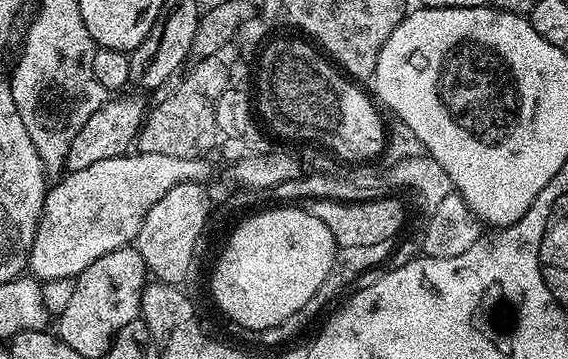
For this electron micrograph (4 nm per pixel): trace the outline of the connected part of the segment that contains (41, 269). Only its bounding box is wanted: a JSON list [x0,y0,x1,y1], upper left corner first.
[28,151,215,282]

